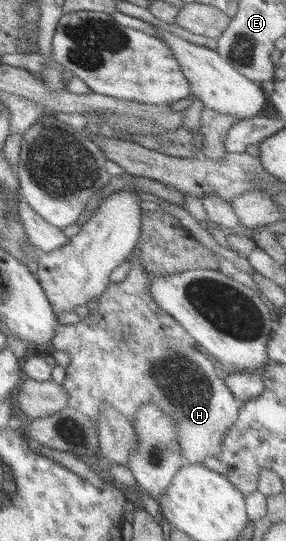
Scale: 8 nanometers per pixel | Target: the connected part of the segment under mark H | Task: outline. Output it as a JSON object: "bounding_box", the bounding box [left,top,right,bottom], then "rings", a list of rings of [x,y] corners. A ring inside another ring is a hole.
{"bounding_box":[50,257,242,464],"rings":[[[128,257],[127,260],[129,268],[124,279],[121,279],[118,283],[111,283],[108,285],[107,288],[99,295],[96,307],[92,306],[86,315],[80,315],[80,318],[76,319],[76,323],[72,323],[72,325],[56,326],[54,336],[50,338],[50,345],[52,345],[56,351],[63,351],[66,353],[70,359],[70,364],[65,369],[66,375],[64,376],[64,380],[61,384],[62,390],[66,392],[66,406],[86,416],[86,418],[90,420],[91,425],[93,425],[94,430],[96,430],[96,418],[98,418],[98,410],[100,410],[102,406],[108,406],[112,408],[112,410],[116,410],[116,412],[122,414],[122,416],[124,416],[124,418],[126,418],[126,420],[132,425],[134,422],[134,416],[136,416],[136,410],[138,410],[142,404],[150,402],[150,404],[154,404],[156,408],[160,409],[160,412],[166,414],[166,416],[175,423],[175,442],[179,447],[182,463],[200,464],[203,458],[206,456],[214,457],[215,453],[219,450],[220,440],[226,433],[227,429],[232,425],[232,423],[234,423],[234,420],[236,420],[238,410],[240,410],[242,402],[235,399],[231,395],[230,391],[226,389],[227,387],[224,385],[223,379],[220,379],[220,377],[216,375],[216,369],[212,367],[212,361],[210,361],[210,359],[206,359],[206,355],[198,349],[198,345],[196,345],[196,343],[188,336],[188,333],[186,333],[186,331],[176,323],[175,319],[172,319],[172,317],[170,317],[170,315],[168,315],[164,310],[161,310],[160,307],[156,305],[156,302],[151,298],[148,291],[151,277],[148,271],[144,269],[140,259]]]}

